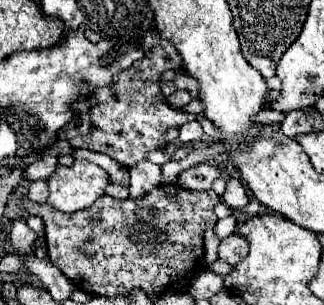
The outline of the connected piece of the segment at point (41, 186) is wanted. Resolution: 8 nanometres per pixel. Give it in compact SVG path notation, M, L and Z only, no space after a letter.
M34 180L30 184L28 198L34 200L34 202L38 202L38 204L44 204L48 200L48 180Z

